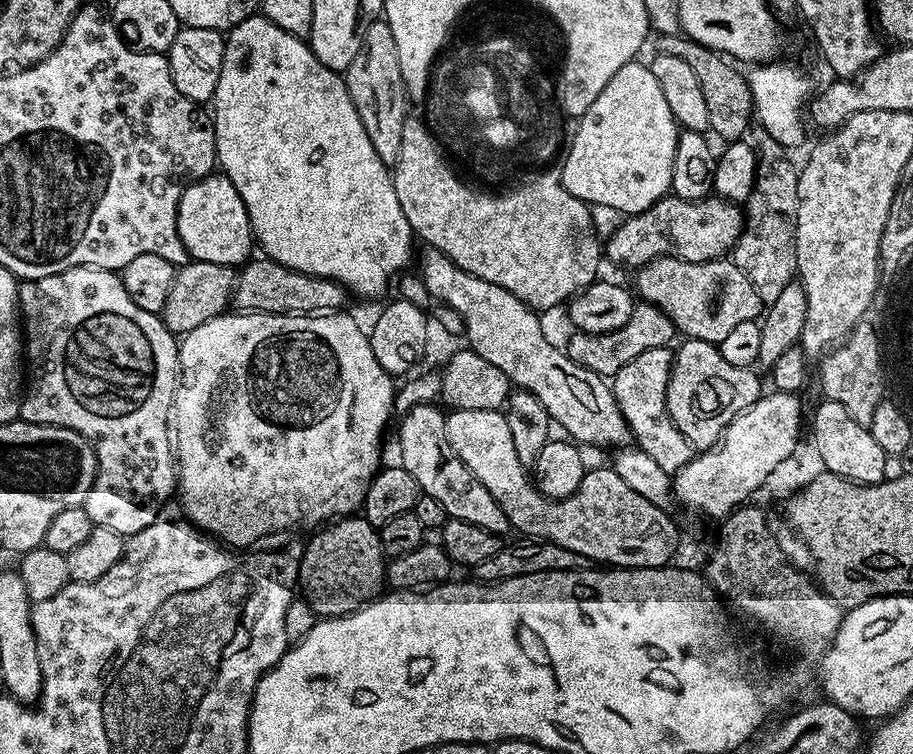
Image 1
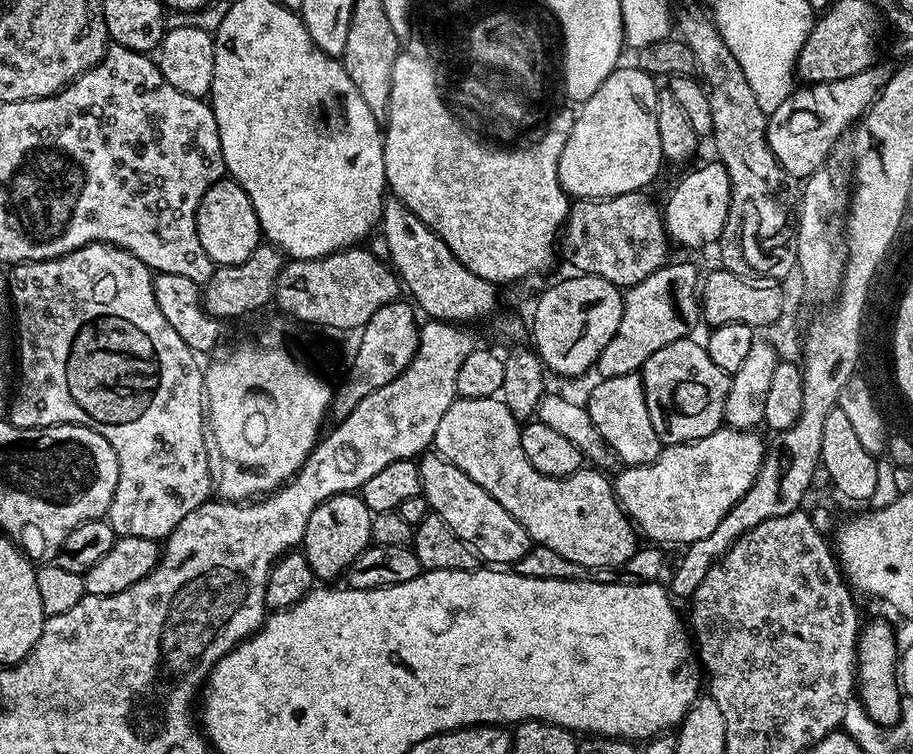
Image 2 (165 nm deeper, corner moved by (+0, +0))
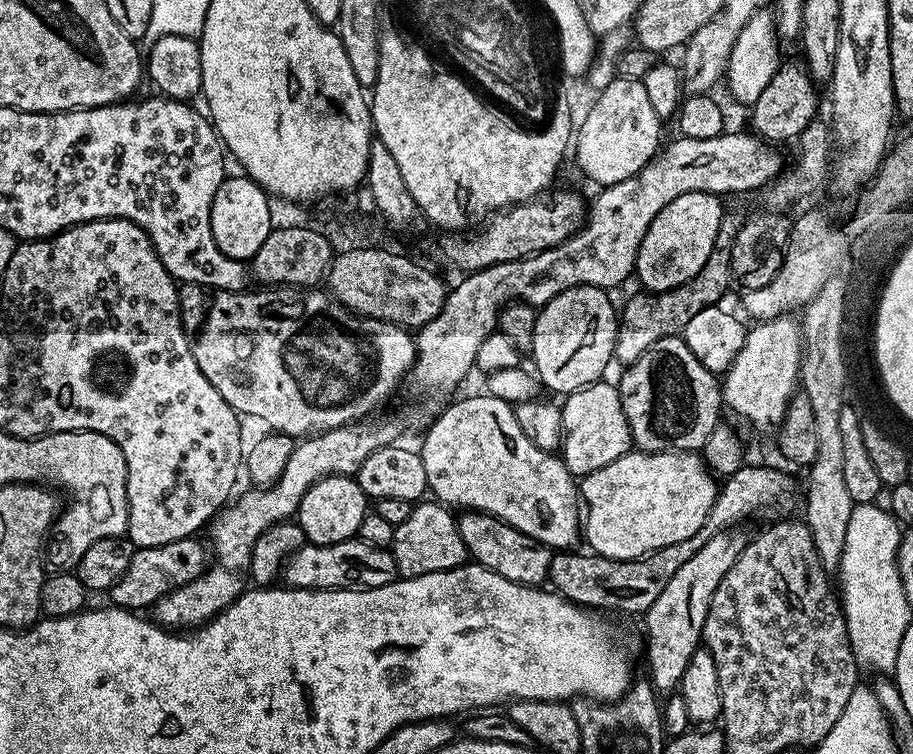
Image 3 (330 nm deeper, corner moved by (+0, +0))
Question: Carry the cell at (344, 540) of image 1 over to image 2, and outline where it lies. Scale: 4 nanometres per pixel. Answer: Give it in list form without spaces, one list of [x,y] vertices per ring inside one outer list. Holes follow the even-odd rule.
[[[344,492],[341,496],[332,496],[326,502],[322,502],[322,506],[318,506],[318,510],[314,510],[314,514],[310,514],[310,522],[306,522],[306,534],[302,551],[304,557],[310,562],[310,570],[313,577],[320,582],[332,582],[335,576],[343,577],[346,570],[354,562],[354,558],[358,558],[358,554],[362,554],[372,544],[372,517],[374,513],[366,506],[366,502],[359,494]]]

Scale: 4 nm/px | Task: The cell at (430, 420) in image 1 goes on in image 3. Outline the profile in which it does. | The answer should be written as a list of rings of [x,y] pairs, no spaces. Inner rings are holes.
[[[465,511],[458,520],[462,542],[469,557],[484,568],[510,578],[510,582],[540,586],[548,579],[548,571],[554,555],[553,549],[542,542],[514,530],[514,526],[503,524],[498,518],[484,512]]]

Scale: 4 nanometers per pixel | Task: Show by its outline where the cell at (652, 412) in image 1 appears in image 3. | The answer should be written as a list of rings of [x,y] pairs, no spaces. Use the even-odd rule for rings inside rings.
[[[597,382],[567,393],[562,400],[562,426],[564,442],[562,459],[573,477],[589,476],[602,466],[610,466],[618,458],[625,456],[633,447],[630,426],[626,422],[626,412],[622,410],[622,398],[615,383]]]

